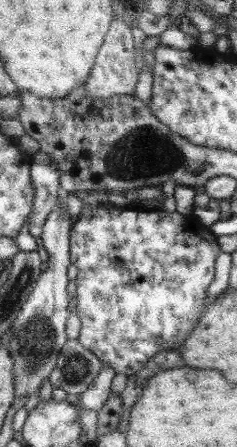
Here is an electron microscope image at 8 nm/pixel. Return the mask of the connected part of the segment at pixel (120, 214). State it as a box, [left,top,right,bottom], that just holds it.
[68,203,219,376]

